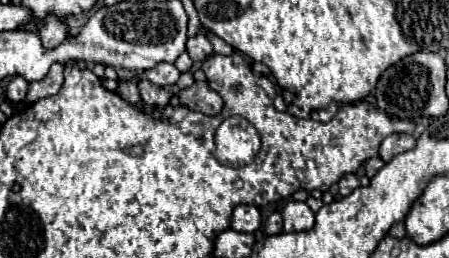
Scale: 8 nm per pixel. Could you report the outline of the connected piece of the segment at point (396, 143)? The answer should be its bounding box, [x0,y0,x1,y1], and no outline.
[380,133,416,163]

